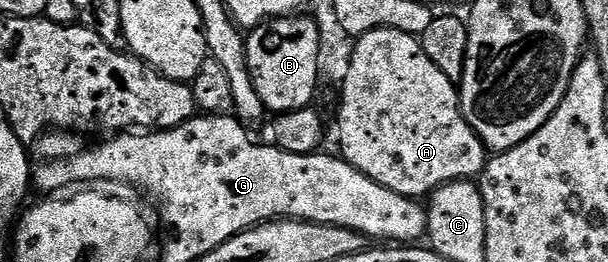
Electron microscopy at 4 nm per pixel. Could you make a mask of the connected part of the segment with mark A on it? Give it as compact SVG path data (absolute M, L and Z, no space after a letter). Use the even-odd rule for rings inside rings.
M380 28L356 38L350 69L339 87L341 110L337 113L337 129L341 132L340 156L373 181L405 197L421 199L449 181L477 179L484 174L487 149L463 115L458 86L454 78L446 75L429 58L416 36L397 29Z

